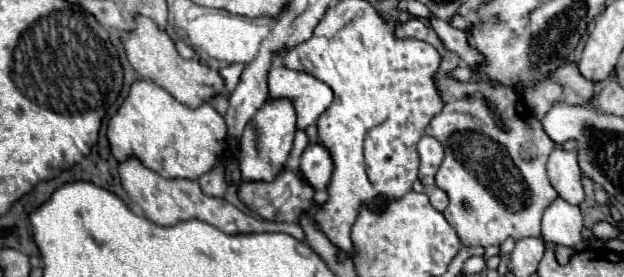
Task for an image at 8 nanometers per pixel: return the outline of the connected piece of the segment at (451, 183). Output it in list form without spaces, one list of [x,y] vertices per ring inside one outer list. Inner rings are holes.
[[[411,18],[405,24],[395,28],[397,38],[417,38],[423,42],[433,44],[439,54],[441,54],[441,68],[437,72],[437,88],[443,96],[445,108],[441,114],[433,116],[433,120],[427,126],[427,134],[437,138],[441,146],[445,148],[445,160],[435,174],[435,186],[447,192],[449,196],[449,206],[443,210],[443,216],[447,222],[455,228],[459,240],[465,246],[501,246],[509,236],[519,240],[527,236],[541,236],[541,216],[543,210],[557,198],[557,192],[549,184],[547,178],[547,158],[553,148],[557,148],[555,142],[545,134],[541,122],[535,116],[527,116],[527,106],[525,102],[515,94],[511,86],[503,86],[501,82],[491,82],[491,80],[479,80],[479,82],[457,82],[451,72],[459,66],[459,56],[451,50],[447,50],[441,42],[441,38],[435,34],[435,30],[429,26],[429,22],[421,18]],[[485,98],[489,98],[497,110],[499,110],[499,120],[503,126],[509,130],[503,132],[493,116],[493,112],[485,106]]]

